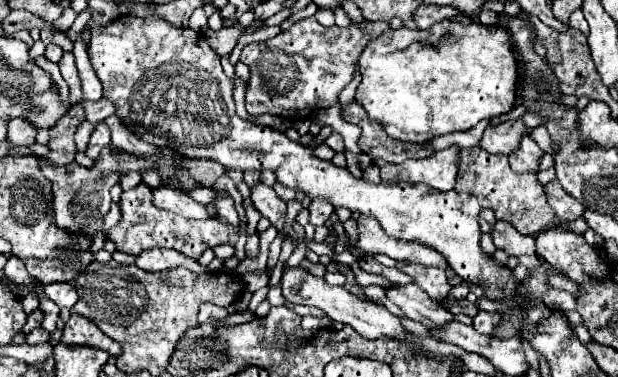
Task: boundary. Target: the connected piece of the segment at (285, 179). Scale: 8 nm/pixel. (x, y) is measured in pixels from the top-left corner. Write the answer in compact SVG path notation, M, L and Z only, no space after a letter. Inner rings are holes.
M120 16L106 26L94 24L92 38L90 38L90 62L104 86L104 98L116 106L116 116L140 140L154 144L158 148L170 148L186 158L216 160L226 170L240 170L240 172L272 170L276 174L276 180L294 192L302 192L310 198L326 198L336 208L344 206L350 212L372 216L382 224L388 236L402 238L402 240L418 240L420 244L438 250L446 258L450 268L462 280L468 280L480 286L486 284L484 286L486 298L498 300L504 306L510 304L510 300L514 300L514 292L518 292L520 282L512 278L506 266L498 264L494 258L490 258L488 254L480 250L480 244L478 244L480 226L476 220L480 212L480 204L478 200L474 200L474 196L460 194L456 190L442 192L426 184L414 184L414 182L374 184L364 178L352 176L348 168L336 166L330 160L322 160L314 156L314 150L310 146L290 140L284 132L278 132L278 130L272 130L260 124L250 124L248 120L238 118L234 110L234 100L232 100L234 82L224 74L218 52L208 46L206 36L202 32L196 32L190 28L182 28L182 30L174 28L172 24L156 16L148 16L148 18Z

